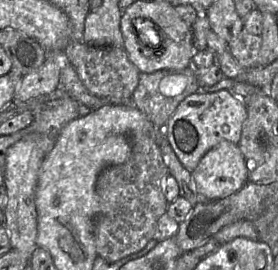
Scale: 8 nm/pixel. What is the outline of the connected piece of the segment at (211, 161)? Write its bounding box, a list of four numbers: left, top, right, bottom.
[192,140,248,200]

